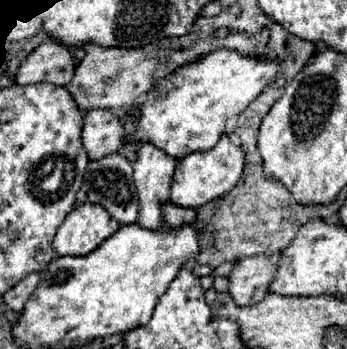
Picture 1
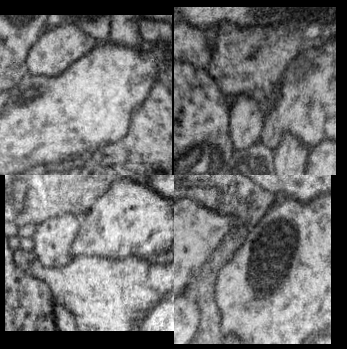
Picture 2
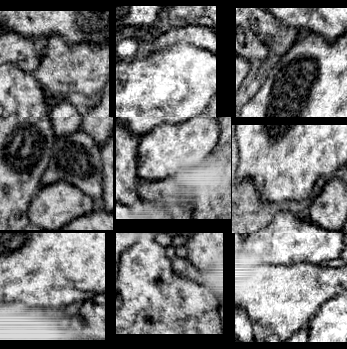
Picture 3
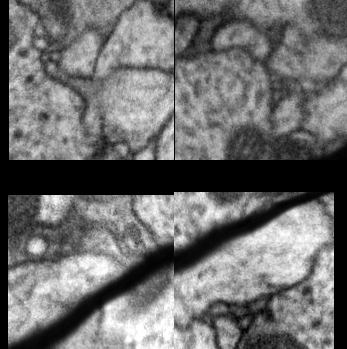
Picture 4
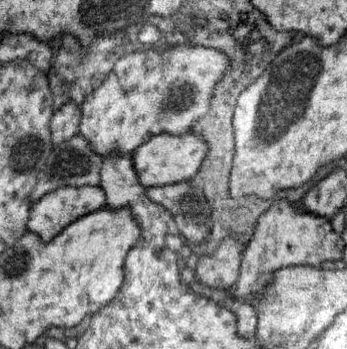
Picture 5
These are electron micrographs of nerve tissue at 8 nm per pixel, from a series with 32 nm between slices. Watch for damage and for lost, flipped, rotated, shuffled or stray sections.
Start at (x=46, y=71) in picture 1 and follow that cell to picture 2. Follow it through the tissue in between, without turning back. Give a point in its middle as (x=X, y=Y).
(x=182, y=42)

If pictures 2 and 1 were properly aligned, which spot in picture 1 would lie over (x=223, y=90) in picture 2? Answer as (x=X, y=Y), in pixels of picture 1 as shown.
(x=78, y=105)

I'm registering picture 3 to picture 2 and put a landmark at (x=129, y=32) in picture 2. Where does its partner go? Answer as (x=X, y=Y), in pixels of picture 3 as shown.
(x=125, y=189)

